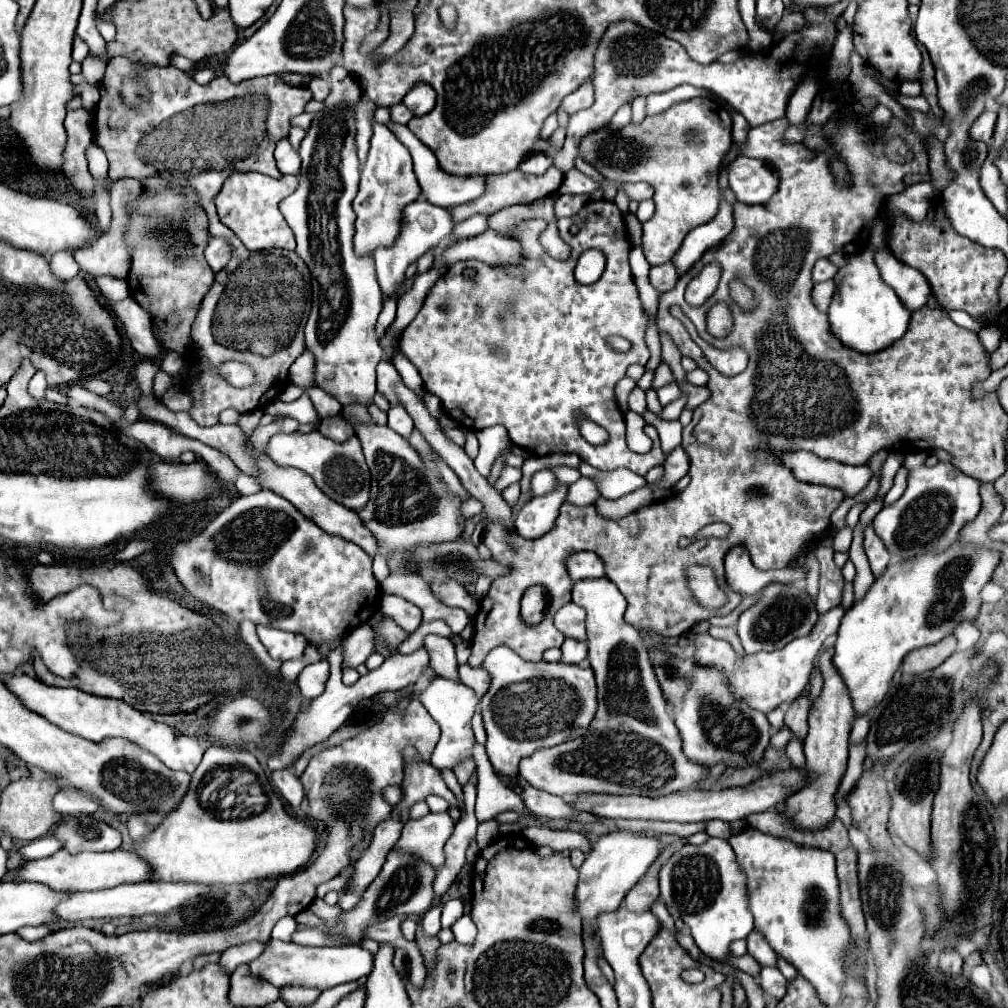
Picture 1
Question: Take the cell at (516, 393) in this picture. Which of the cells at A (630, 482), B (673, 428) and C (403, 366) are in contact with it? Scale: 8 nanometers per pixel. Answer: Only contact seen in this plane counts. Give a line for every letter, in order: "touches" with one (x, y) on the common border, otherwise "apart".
A: touches (612, 470)
B: touches (658, 436)
C: touches (413, 365)

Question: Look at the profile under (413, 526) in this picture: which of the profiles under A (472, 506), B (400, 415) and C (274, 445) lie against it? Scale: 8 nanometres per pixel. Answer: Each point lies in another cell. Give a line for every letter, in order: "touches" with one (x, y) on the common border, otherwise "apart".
A: touches (462, 512)
B: touches (397, 433)
C: touches (368, 468)

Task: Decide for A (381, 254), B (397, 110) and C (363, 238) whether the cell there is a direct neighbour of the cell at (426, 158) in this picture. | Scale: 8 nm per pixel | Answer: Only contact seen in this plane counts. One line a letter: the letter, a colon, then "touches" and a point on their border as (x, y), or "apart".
A: touches (434, 204)
B: touches (398, 122)
C: touches (410, 156)

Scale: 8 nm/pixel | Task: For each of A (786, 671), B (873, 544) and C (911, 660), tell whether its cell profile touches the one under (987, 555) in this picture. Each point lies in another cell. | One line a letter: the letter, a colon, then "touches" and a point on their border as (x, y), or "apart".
A: touches (840, 622)
B: touches (885, 570)
C: touches (924, 646)

